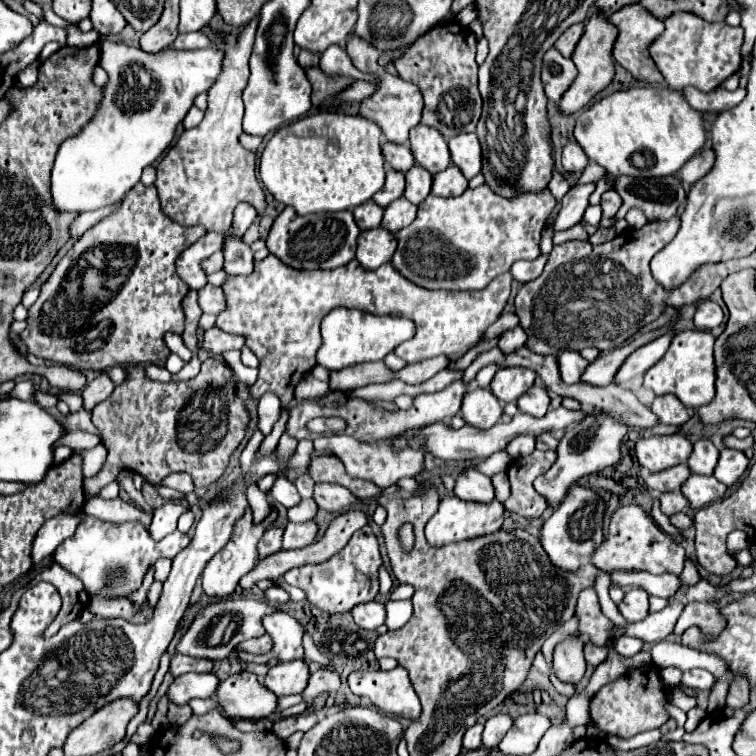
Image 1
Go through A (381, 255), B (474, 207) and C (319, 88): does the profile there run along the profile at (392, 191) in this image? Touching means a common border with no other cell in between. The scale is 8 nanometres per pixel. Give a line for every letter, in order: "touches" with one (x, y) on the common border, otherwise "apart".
A: apart
B: apart
C: apart

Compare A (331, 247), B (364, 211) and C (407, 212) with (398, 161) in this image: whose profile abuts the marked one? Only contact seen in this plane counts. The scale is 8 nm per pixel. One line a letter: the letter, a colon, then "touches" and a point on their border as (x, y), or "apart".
A: apart
B: apart
C: apart

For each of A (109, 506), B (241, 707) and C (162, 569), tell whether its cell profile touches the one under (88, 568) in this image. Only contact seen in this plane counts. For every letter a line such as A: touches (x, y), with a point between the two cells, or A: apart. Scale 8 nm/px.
A: touches (116, 521)
B: apart
C: touches (160, 557)

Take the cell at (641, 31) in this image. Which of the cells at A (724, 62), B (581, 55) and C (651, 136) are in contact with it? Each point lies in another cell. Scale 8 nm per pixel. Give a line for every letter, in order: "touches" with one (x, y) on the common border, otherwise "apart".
A: touches (651, 54)
B: touches (616, 39)
C: touches (652, 85)

